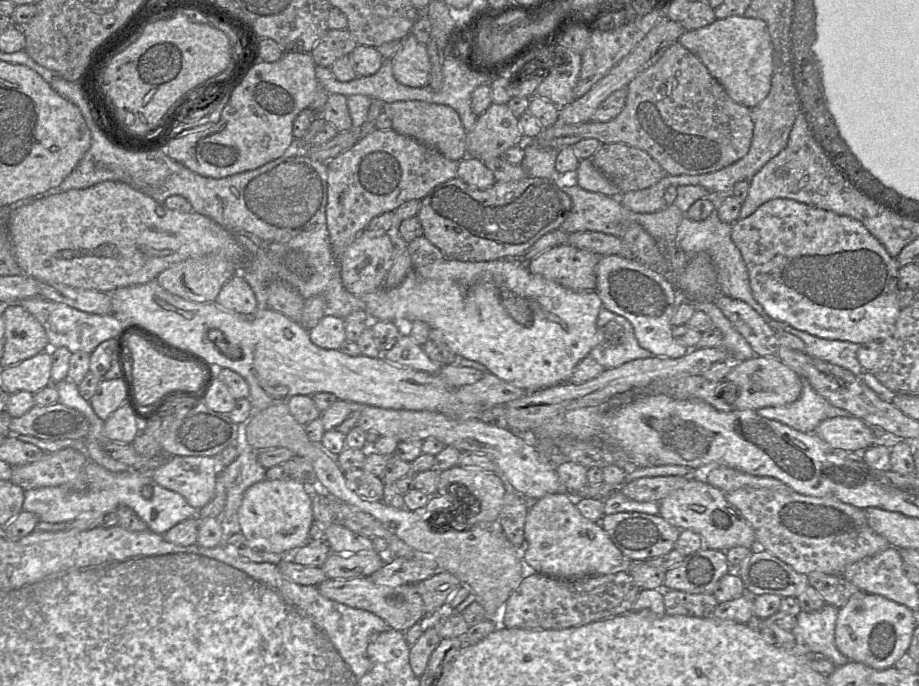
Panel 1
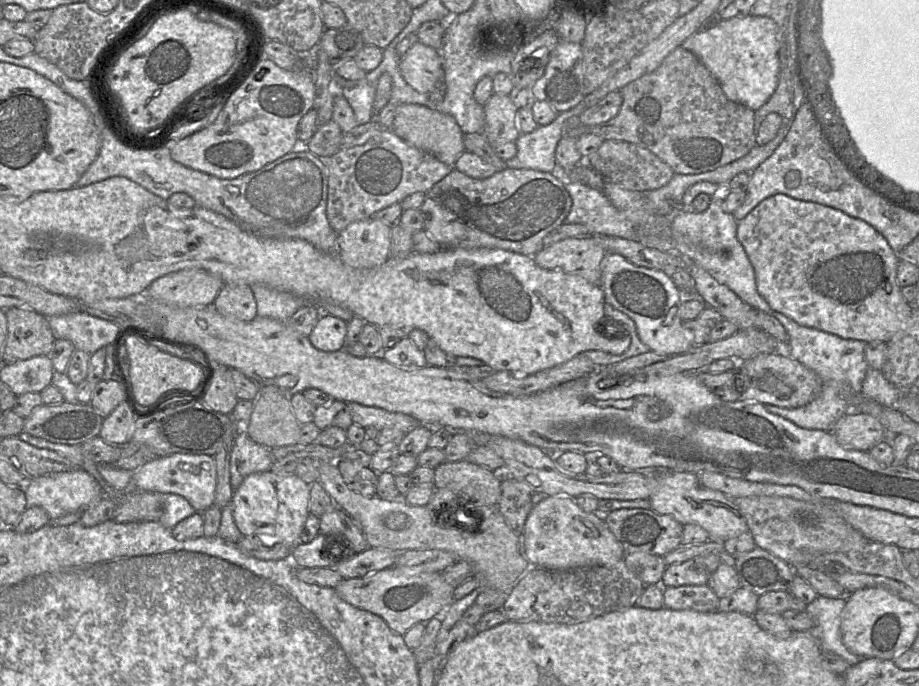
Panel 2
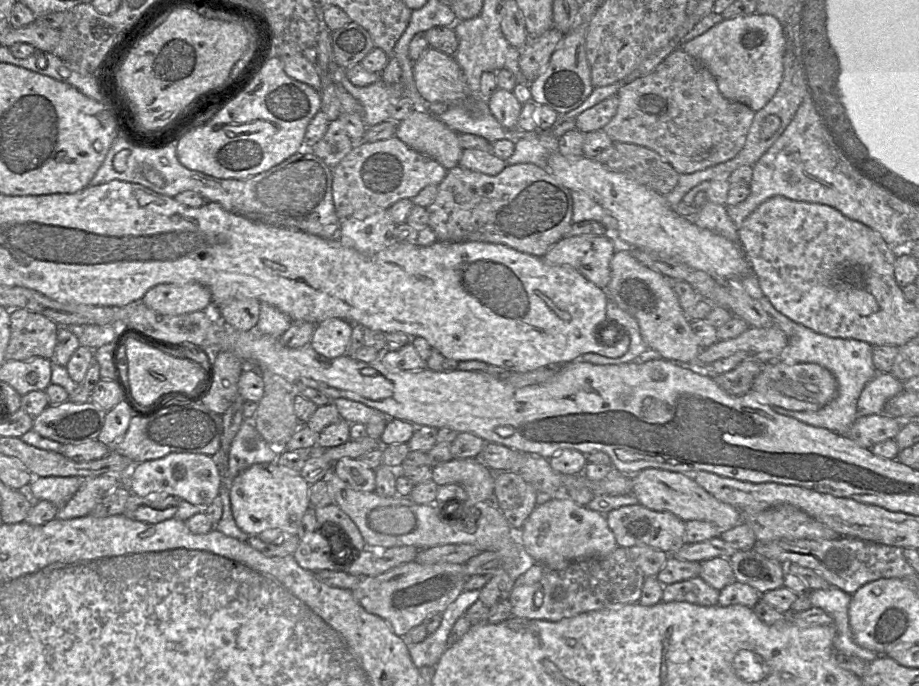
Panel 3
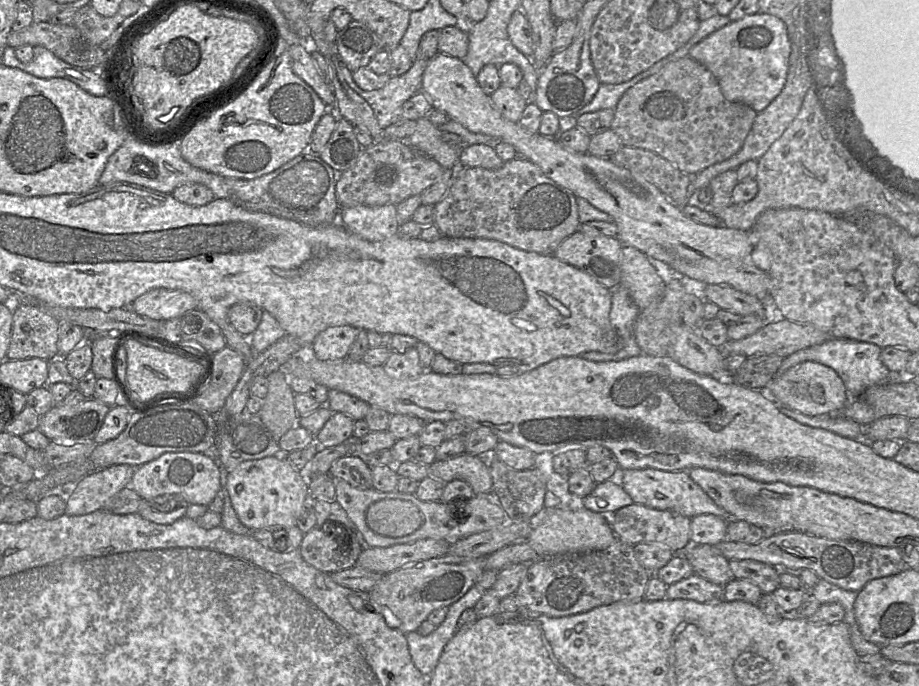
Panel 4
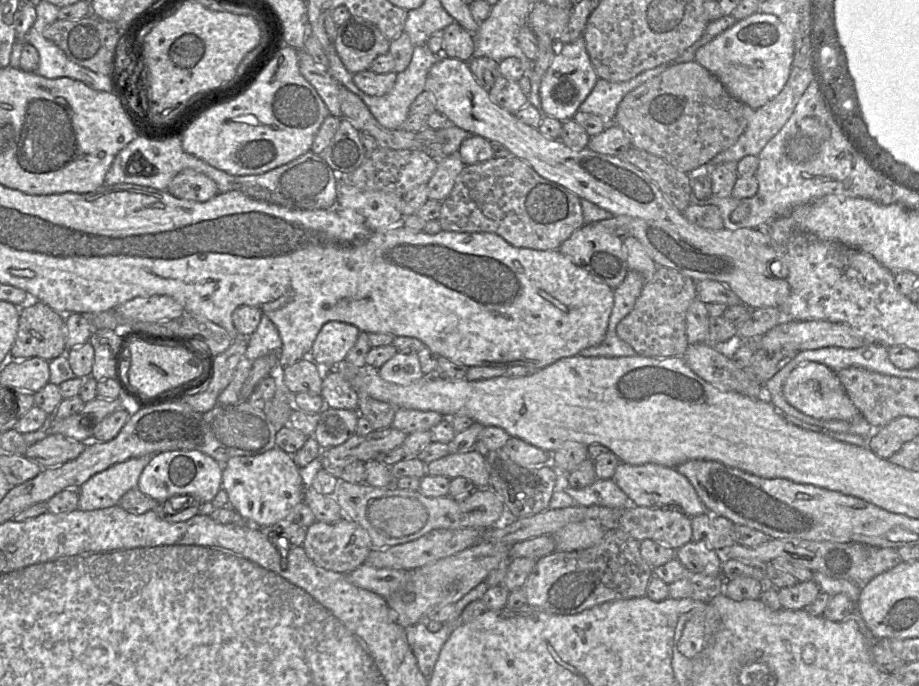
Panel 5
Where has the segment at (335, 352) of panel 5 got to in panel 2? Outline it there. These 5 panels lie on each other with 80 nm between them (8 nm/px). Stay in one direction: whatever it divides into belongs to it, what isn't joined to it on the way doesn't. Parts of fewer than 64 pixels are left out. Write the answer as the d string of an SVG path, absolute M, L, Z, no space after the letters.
M332 315L320 317L309 335L312 345L321 351L342 350L346 346L347 322Z

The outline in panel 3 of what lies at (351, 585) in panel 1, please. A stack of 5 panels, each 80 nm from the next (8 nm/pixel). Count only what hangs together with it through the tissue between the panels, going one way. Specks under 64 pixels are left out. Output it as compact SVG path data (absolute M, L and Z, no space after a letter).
M415 561L394 567L376 576L361 577L351 591L358 603L369 613L381 617L399 637L430 615L442 613L464 591L468 577L465 564L422 564Z

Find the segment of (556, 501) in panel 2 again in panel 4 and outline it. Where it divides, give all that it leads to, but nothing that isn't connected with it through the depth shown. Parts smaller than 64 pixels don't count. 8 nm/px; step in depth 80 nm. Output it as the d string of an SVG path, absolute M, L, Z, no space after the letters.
M580 505L554 508L544 506L529 521L531 531L526 542L539 557L604 550L616 539L609 518L602 513L590 511Z

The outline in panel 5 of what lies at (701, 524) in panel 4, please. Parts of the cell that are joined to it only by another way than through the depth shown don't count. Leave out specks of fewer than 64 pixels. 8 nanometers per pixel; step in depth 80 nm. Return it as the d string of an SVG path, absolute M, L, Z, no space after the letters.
M710 511L691 517L692 541L703 543L717 552L722 552L735 544L734 523L729 519L714 515Z

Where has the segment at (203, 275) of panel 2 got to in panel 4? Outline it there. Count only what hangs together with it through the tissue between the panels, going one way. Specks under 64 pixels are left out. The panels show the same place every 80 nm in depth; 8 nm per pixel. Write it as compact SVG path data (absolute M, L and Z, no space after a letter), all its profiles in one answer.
M165 288L152 289L131 304L137 314L159 321L177 318L196 308L196 300L189 293Z

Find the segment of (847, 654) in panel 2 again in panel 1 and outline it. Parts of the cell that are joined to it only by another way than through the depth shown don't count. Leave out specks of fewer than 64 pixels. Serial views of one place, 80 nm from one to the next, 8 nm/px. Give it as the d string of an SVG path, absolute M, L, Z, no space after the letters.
M826 604L821 610L814 612L800 611L797 624L791 630L806 651L825 655L836 666L850 662L836 647L835 627L838 608Z

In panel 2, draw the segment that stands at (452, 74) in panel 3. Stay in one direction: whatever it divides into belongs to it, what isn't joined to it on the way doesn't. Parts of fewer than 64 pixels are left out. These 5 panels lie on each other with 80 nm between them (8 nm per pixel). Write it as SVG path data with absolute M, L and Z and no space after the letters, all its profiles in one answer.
M420 41L401 57L399 68L405 82L426 95L434 89L438 79L444 76L440 52Z

